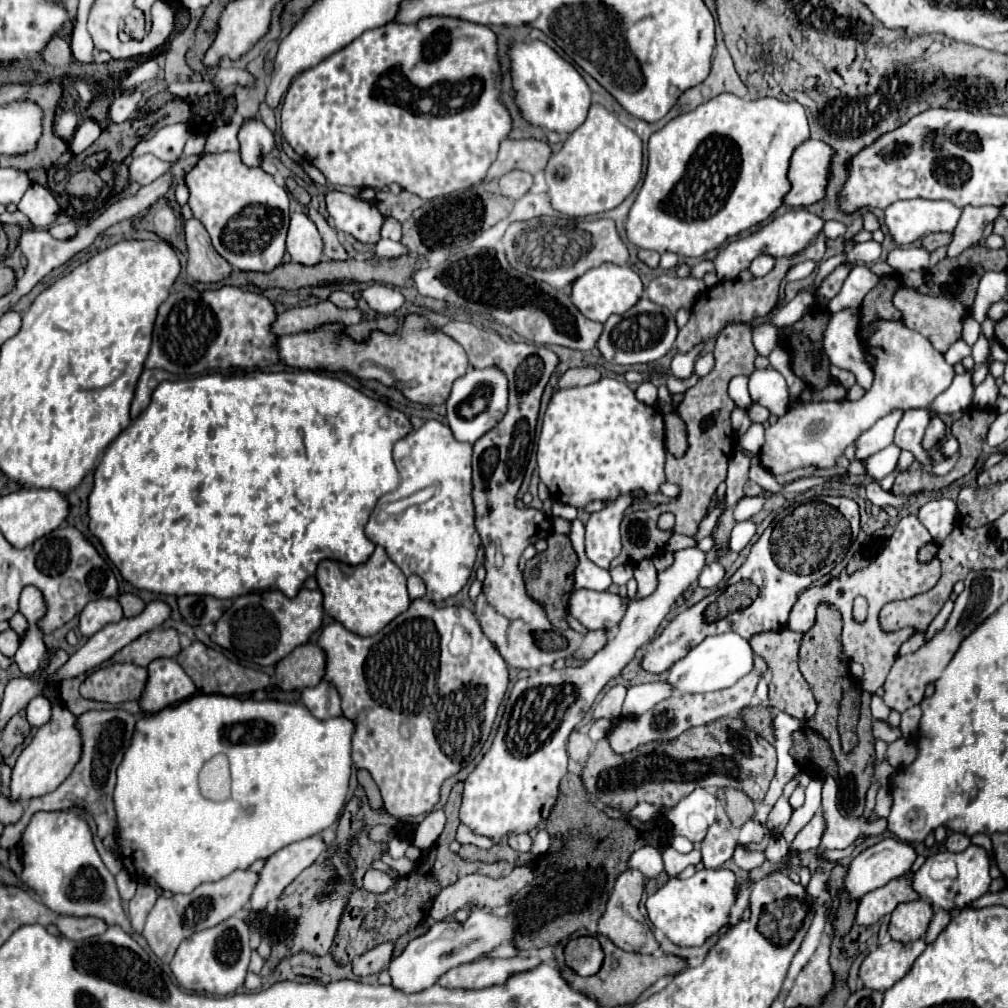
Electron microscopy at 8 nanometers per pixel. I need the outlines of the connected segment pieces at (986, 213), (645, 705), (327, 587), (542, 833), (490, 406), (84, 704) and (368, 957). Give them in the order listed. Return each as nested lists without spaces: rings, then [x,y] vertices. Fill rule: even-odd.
[[[965,207],[961,211],[959,223],[953,231],[953,241],[947,247],[947,257],[957,257],[961,255],[965,249],[973,247],[979,243],[983,229],[995,221],[995,217],[999,215],[999,207]]]
[[[643,683],[633,685],[627,689],[627,697],[623,703],[623,715],[641,715],[655,707],[659,701],[667,699],[673,693],[673,687],[669,683]]]
[[[379,545],[375,547],[369,561],[355,567],[345,567],[343,563],[331,559],[321,561],[317,567],[317,583],[325,597],[325,611],[345,629],[357,635],[375,635],[411,605],[403,571],[389,559],[385,549]]]
[[[537,829],[537,833],[533,835],[533,845],[531,845],[531,853],[533,855],[545,855],[549,849],[551,841],[549,841],[549,833],[545,829]]]
[[[469,367],[467,375],[455,381],[453,391],[447,399],[447,425],[451,427],[457,441],[475,443],[491,427],[495,427],[507,411],[507,377],[495,369]]]
[[[73,677],[73,679],[63,679],[59,683],[59,695],[63,705],[73,713],[73,715],[81,715],[85,711],[91,709],[105,709],[105,707],[115,707],[115,705],[103,705],[103,703],[93,703],[89,699],[83,699],[79,695],[79,685],[81,685],[81,677]]]
[[[381,943],[377,947],[373,947],[371,951],[363,953],[361,957],[353,959],[353,971],[355,975],[359,977],[365,977],[365,975],[371,975],[371,973],[379,973],[381,969],[385,969],[391,961],[391,955],[393,955],[393,943]]]

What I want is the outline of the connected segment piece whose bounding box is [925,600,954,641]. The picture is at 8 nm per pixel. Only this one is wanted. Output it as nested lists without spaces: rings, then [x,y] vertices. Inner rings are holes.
[[[949,600],[944,604],[941,611],[938,613],[935,619],[930,623],[928,629],[926,630],[926,633],[925,633],[926,641],[930,640],[937,632],[943,629],[943,627],[947,622],[947,619],[949,618],[953,610],[953,607],[954,607],[954,602],[951,600]]]

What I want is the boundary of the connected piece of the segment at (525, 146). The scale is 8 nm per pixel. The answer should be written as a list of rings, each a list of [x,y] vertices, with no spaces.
[[[507,139],[507,147],[503,147],[503,159],[497,159],[497,165],[491,167],[491,177],[501,177],[513,169],[521,169],[527,173],[543,171],[551,157],[551,149],[547,143],[529,139],[529,141],[511,141]]]

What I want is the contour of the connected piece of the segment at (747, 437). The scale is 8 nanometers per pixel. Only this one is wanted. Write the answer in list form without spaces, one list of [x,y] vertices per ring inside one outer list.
[[[751,423],[751,427],[741,437],[741,447],[743,447],[743,451],[757,453],[761,449],[761,445],[763,445],[763,425]]]

